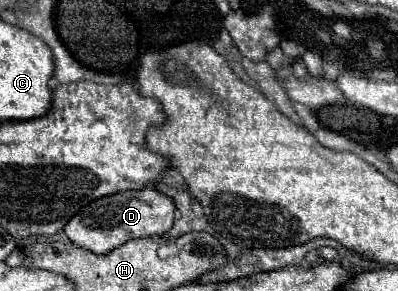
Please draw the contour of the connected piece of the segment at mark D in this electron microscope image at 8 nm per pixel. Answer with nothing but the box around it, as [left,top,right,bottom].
[65,187,175,253]

